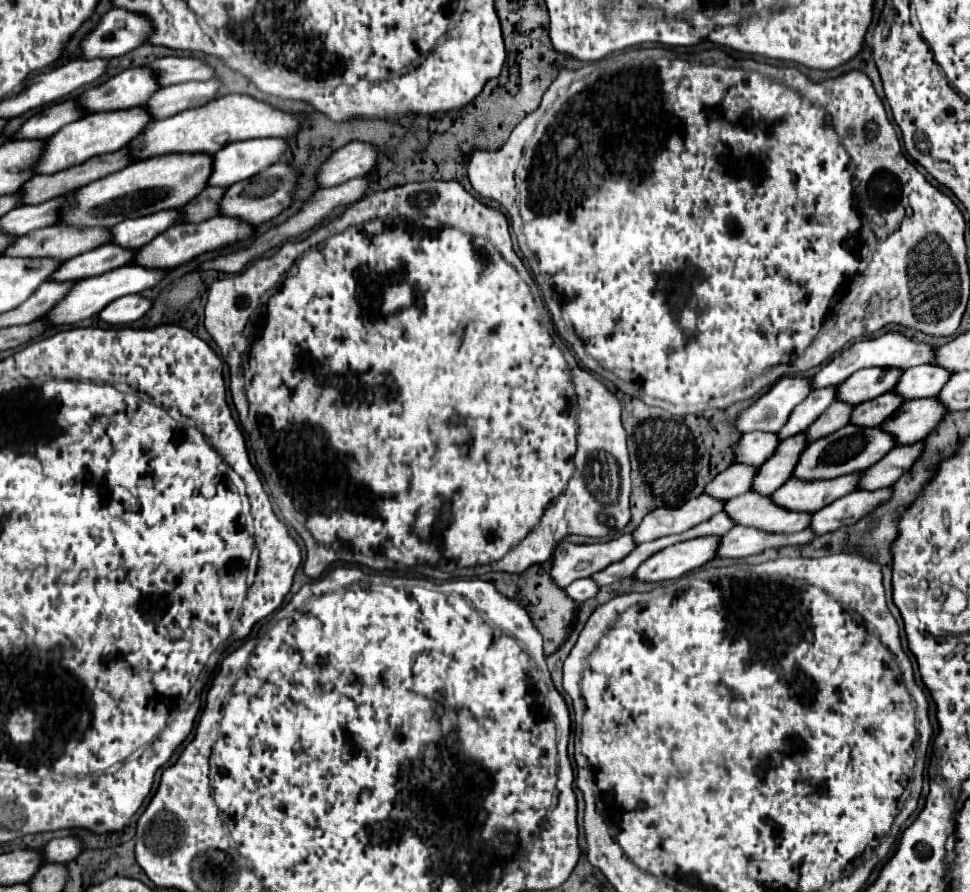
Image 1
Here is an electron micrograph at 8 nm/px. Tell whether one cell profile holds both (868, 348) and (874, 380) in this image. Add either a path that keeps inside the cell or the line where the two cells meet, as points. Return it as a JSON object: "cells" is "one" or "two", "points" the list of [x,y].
{"cells":"two","points":[[835,387],[861,369],[880,368],[880,370],[898,370],[901,373]]}

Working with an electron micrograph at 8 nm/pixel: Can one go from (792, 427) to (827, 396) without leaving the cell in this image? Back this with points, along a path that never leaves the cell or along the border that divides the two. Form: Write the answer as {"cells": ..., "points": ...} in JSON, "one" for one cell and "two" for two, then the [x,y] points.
{"cells":"one","points":[[808,411]]}

